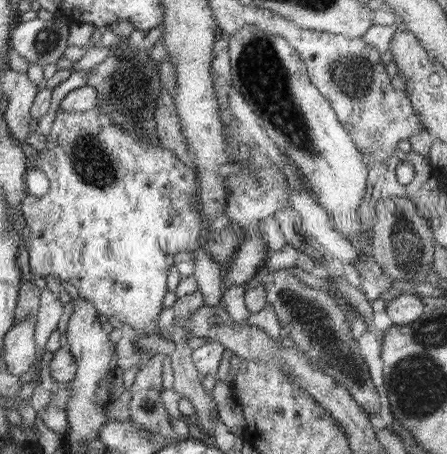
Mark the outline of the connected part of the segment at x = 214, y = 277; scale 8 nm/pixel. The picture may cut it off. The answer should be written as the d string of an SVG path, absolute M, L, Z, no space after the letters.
M203 244L199 248L191 250L190 253L195 261L193 277L195 277L198 289L204 297L204 303L211 306L224 305L221 289L223 283L221 269L224 265L219 264Z

